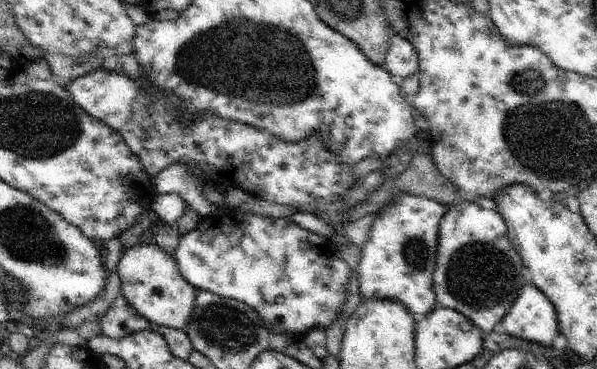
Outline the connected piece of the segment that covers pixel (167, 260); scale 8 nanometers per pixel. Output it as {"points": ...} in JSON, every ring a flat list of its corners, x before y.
{"points":[[139,244,122,252,117,272,122,284,122,294,135,310,152,322,173,330,185,330,195,310,198,289,181,276,177,261,156,244]]}

